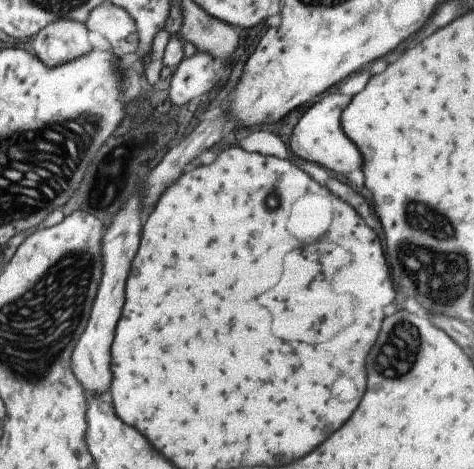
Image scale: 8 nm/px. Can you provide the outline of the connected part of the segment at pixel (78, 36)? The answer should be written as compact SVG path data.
M71 18L49 22L31 37L34 56L45 66L59 66L85 56L91 50L86 29L84 23Z

